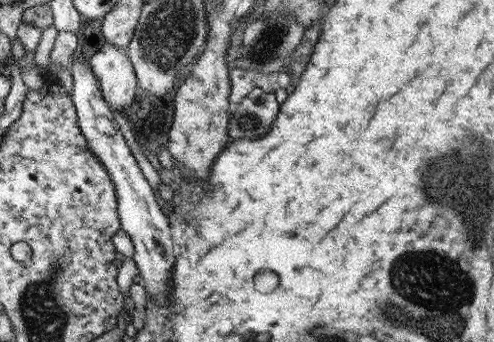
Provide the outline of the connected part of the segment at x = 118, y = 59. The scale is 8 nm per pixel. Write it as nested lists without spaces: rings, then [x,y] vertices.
[[[104,43],[100,50],[90,57],[89,63],[92,64],[94,74],[99,80],[101,95],[106,103],[110,107],[118,109],[118,111],[124,105],[128,107],[128,103],[132,103],[134,100],[137,87],[137,74],[134,71],[133,62],[129,58],[128,52],[115,45]]]

